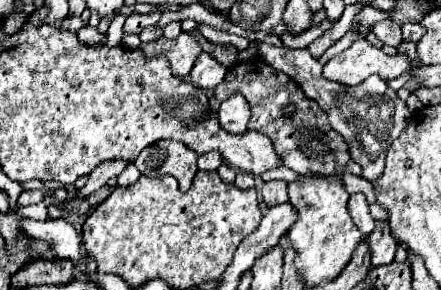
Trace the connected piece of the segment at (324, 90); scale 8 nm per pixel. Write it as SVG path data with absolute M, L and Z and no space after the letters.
M348 31L340 40L328 48L328 50L318 59L309 54L309 50L293 50L293 48L277 48L271 44L261 44L259 46L259 56L269 62L275 70L281 70L289 74L301 88L307 98L313 98L319 102L319 106L327 112L329 124L333 126L335 132L339 132L347 146L351 158L363 166L363 178L369 182L375 182L377 178L383 176L385 168L385 154L389 150L389 144L399 138L399 134L405 130L409 124L411 112L405 106L405 102L397 96L395 90L389 88L389 84L373 74L365 82L357 86L341 86L339 82L329 82L322 76L323 66L334 56L349 48L357 39L363 38L360 31Z

